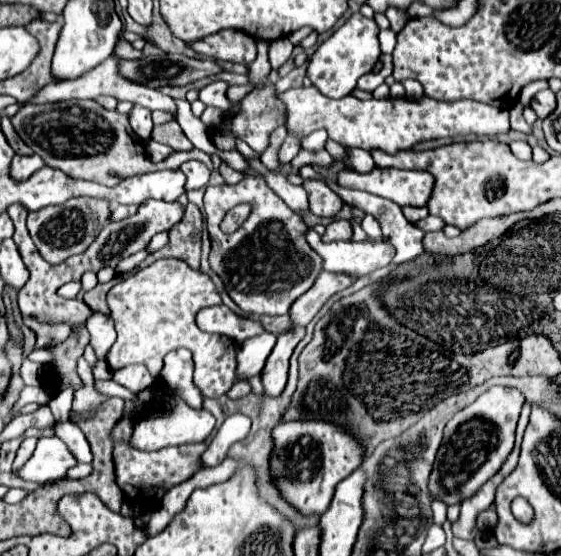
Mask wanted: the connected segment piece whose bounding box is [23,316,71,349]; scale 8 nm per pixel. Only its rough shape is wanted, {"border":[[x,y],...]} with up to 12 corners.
{"border":[[23,316],[23,323],[35,331],[37,347],[67,339],[71,327],[61,323],[40,323]]}

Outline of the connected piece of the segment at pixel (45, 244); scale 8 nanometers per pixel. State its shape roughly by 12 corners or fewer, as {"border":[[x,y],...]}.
{"border":[[75,197],[29,213],[41,257],[83,253],[109,223],[109,201]]}

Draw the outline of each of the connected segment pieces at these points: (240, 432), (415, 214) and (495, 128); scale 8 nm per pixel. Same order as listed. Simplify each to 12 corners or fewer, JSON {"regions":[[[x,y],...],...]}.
{"regions":[[[233,413],[203,453],[205,467],[219,465],[233,443],[247,437],[251,419]],[[403,207],[407,221],[425,219],[427,207]],[[277,93],[297,139],[325,129],[363,151],[399,153],[459,133],[509,131],[509,111],[453,103]]]}

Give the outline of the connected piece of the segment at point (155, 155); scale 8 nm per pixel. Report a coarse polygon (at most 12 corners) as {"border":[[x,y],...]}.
{"border":[[147,141],[147,153],[153,161],[165,159],[173,149],[167,145]]}

